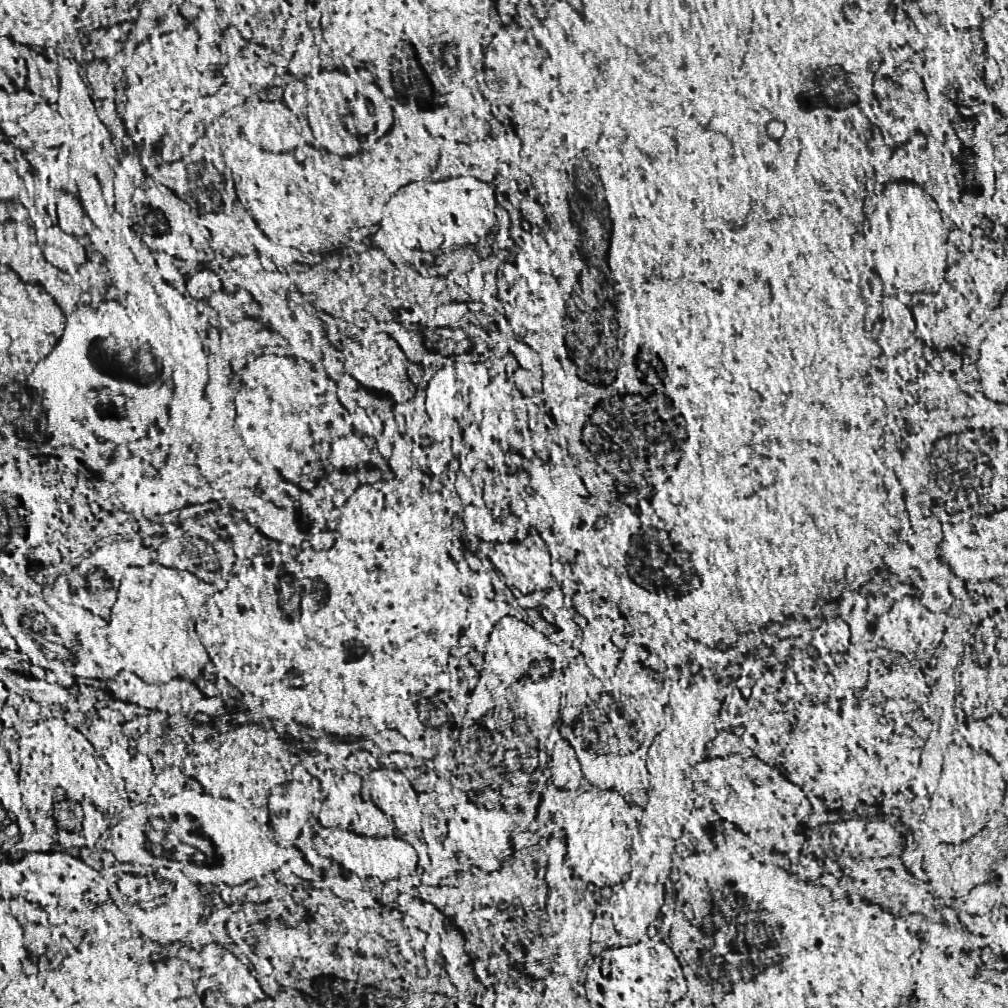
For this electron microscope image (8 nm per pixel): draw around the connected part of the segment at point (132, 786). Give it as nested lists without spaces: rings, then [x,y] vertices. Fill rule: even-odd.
[[[134,752],[132,768],[126,778],[126,792],[128,792],[130,800],[136,804],[148,802],[154,782],[156,782],[156,770],[152,766],[150,756],[146,756],[142,752]]]

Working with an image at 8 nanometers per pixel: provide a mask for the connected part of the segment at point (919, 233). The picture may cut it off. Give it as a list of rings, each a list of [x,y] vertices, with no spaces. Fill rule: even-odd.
[[[892,180],[890,184],[884,186],[882,194],[878,196],[876,210],[868,218],[868,232],[864,236],[866,246],[870,252],[866,252],[866,264],[888,284],[896,286],[902,292],[936,292],[938,286],[944,280],[944,270],[946,270],[946,230],[942,226],[942,214],[936,202],[924,192],[922,186],[912,184],[912,182],[900,182]]]

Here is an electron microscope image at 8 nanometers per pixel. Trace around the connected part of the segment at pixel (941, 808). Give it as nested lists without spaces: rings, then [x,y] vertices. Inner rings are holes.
[[[964,744],[950,746],[944,752],[940,784],[930,796],[930,808],[920,820],[922,838],[932,844],[962,844],[986,826],[990,814],[1002,808],[1004,798],[1006,782],[1002,780],[1000,768],[992,756]]]

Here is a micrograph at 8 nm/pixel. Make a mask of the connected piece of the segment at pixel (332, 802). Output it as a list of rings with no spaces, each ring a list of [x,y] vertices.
[[[344,772],[336,780],[332,796],[322,802],[322,810],[318,814],[320,824],[326,828],[346,828],[350,820],[354,820],[356,810],[362,804],[360,788],[362,780],[356,774]]]

